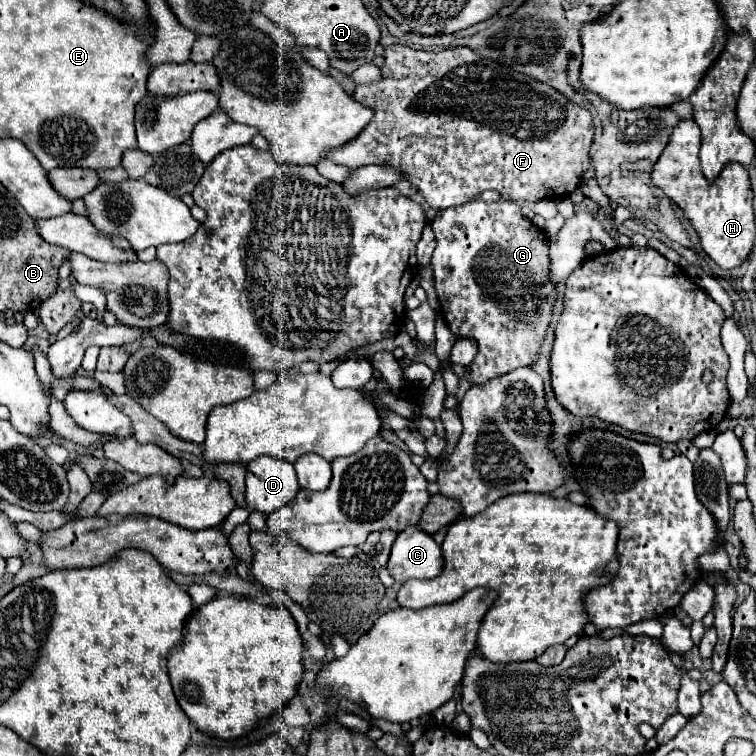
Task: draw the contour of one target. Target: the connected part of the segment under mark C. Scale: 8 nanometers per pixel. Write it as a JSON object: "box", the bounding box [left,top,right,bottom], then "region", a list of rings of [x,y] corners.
{"box":[386,527,442,583],"region":[[[408,527],[398,533],[398,537],[392,545],[392,553],[390,553],[386,569],[392,575],[392,579],[398,583],[404,583],[408,579],[432,579],[442,571],[442,549],[420,527]]]}

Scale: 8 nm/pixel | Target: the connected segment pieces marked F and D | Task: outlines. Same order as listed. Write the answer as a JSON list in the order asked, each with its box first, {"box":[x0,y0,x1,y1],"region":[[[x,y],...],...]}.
[{"box":[326,45,592,209],"region":[[[390,45],[384,59],[384,79],[374,85],[358,85],[354,93],[360,95],[364,107],[374,111],[372,121],[348,145],[330,149],[326,159],[350,169],[372,163],[400,169],[404,179],[418,187],[432,209],[462,205],[486,189],[500,191],[508,201],[536,203],[544,197],[564,197],[580,185],[582,173],[590,167],[592,117],[590,111],[572,105],[550,85],[502,67],[492,59],[484,59],[468,47],[434,53]]]},{"box":[246,457,298,513],"region":[[[258,457],[246,465],[246,505],[260,513],[272,513],[288,505],[298,493],[292,463],[276,457]]]}]

